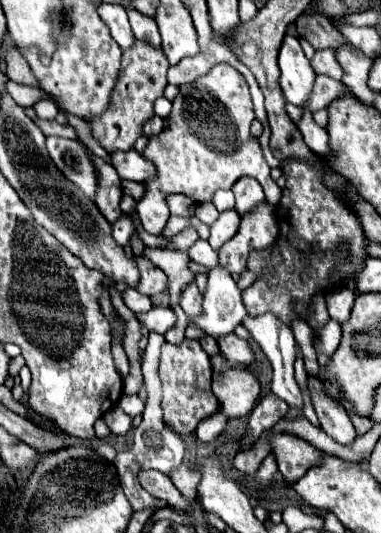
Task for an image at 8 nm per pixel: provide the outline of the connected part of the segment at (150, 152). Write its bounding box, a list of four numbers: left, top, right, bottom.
[138,63,282,235]

